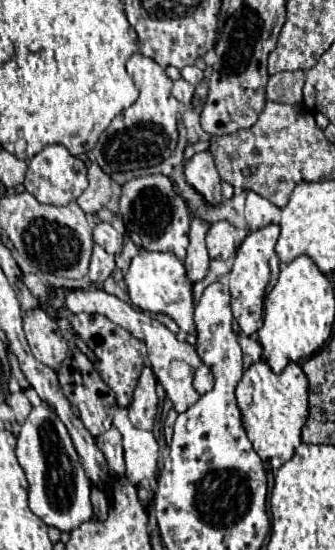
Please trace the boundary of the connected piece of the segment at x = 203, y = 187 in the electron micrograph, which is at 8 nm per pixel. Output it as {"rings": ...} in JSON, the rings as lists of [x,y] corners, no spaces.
{"rings":[[[201,152],[195,154],[187,164],[185,164],[185,180],[189,186],[193,186],[207,204],[219,206],[223,202],[221,196],[221,178],[215,168],[211,152]]]}

